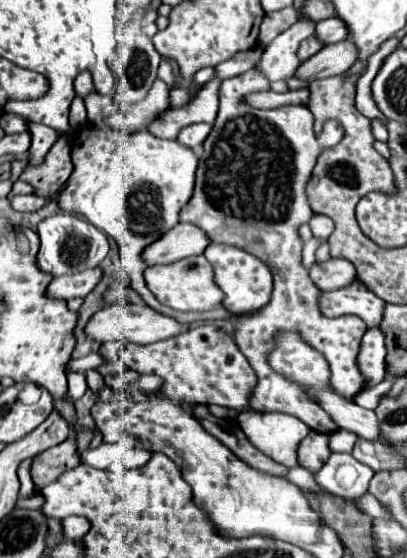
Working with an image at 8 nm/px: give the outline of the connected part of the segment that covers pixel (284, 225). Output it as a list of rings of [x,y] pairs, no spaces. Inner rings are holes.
[[[251,68],[249,72],[243,72],[241,76],[233,76],[221,84],[221,102],[219,102],[219,114],[213,124],[211,134],[203,142],[203,152],[199,158],[199,168],[197,168],[197,182],[195,182],[195,192],[189,204],[181,210],[181,222],[191,222],[199,228],[205,230],[205,234],[219,244],[229,244],[237,246],[259,260],[263,260],[271,272],[275,274],[275,288],[269,304],[251,316],[239,316],[235,318],[235,342],[239,350],[245,354],[249,360],[251,368],[257,374],[257,412],[285,412],[301,422],[305,422],[311,430],[331,434],[337,430],[337,424],[331,420],[331,416],[319,406],[319,402],[307,392],[305,386],[287,380],[285,376],[273,372],[269,368],[267,356],[275,346],[275,336],[283,330],[297,332],[305,344],[321,352],[329,364],[331,372],[330,385],[341,396],[347,400],[353,400],[363,388],[361,388],[361,372],[357,372],[357,352],[361,338],[367,330],[365,322],[359,316],[341,316],[341,318],[325,318],[319,312],[319,294],[321,290],[311,282],[307,268],[301,264],[301,248],[303,242],[299,238],[299,226],[309,222],[313,216],[307,200],[305,186],[309,182],[309,176],[313,172],[315,160],[321,154],[327,144],[323,142],[321,136],[313,134],[313,114],[307,106],[283,106],[277,110],[255,110],[245,104],[241,104],[241,96],[260,92],[270,87],[270,82],[259,71],[259,68]]]

